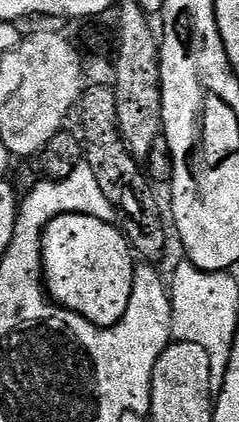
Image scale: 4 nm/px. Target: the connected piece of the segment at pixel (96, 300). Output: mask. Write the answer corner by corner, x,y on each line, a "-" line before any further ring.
68,212
55,217
41,238
43,283
48,295
62,308
78,312
101,328
118,324
132,300
135,252
117,226
100,216

